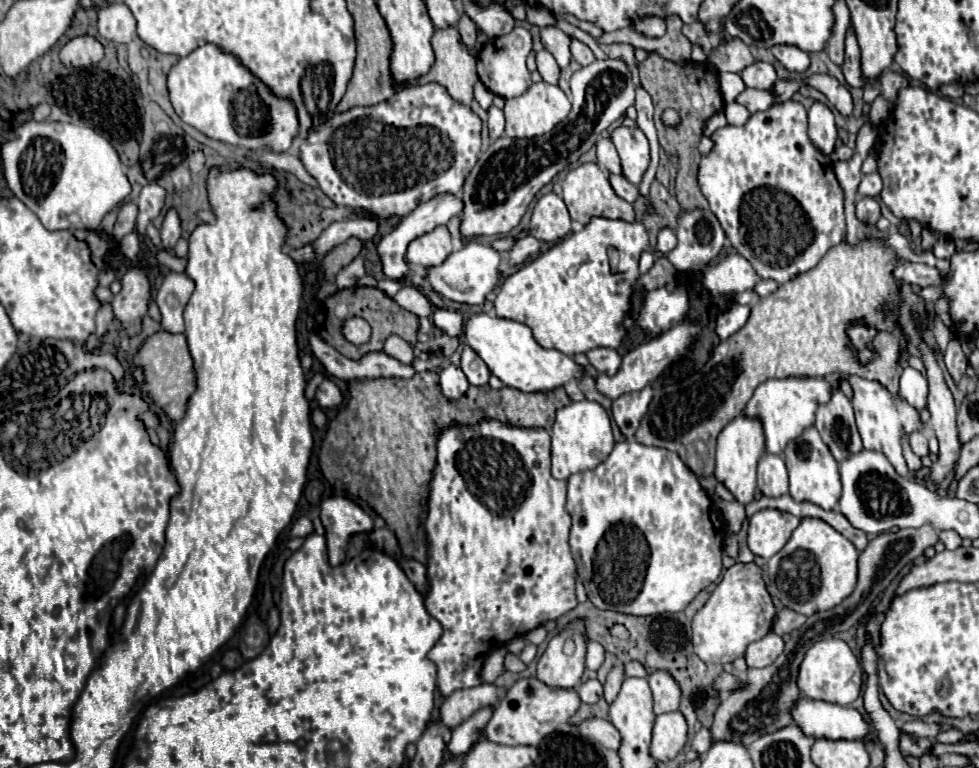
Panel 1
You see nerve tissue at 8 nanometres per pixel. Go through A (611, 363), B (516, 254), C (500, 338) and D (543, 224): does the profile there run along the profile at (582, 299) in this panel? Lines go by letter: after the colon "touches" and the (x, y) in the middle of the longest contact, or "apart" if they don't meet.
A: touches (601, 346)
B: touches (529, 259)
C: touches (533, 334)
D: touches (561, 238)

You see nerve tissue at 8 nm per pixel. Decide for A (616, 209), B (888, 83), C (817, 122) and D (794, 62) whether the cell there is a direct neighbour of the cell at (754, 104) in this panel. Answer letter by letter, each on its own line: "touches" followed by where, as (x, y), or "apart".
A: apart
B: apart
C: apart
D: apart

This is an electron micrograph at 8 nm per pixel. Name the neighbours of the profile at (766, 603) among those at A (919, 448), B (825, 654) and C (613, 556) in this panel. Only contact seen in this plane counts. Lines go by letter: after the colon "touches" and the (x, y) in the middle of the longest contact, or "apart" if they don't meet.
A: apart
B: apart
C: touches (717, 580)

